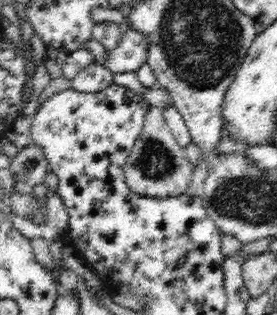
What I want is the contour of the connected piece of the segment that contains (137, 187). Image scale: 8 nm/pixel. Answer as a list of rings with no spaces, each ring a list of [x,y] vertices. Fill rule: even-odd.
[[[151,106],[145,116],[141,135],[123,165],[124,180],[131,192],[145,197],[167,198],[185,195],[193,176],[193,166],[169,130],[163,109]]]

